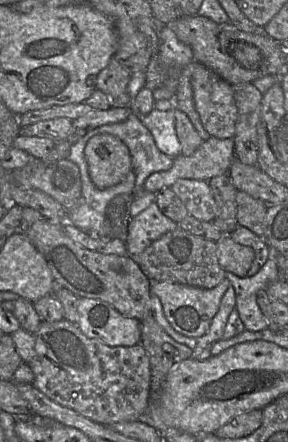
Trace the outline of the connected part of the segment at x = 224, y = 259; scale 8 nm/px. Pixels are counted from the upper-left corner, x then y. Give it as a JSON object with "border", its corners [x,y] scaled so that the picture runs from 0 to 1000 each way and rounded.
{"border":[[[795,534],[757,545],[753,581],[760,600],[826,627],[854,627],[885,584],[878,561],[837,554]]]}

